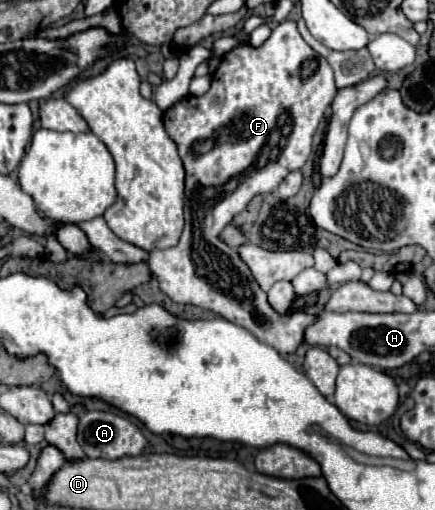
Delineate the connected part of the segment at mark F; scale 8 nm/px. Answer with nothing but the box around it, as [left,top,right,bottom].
[150,21,334,355]

